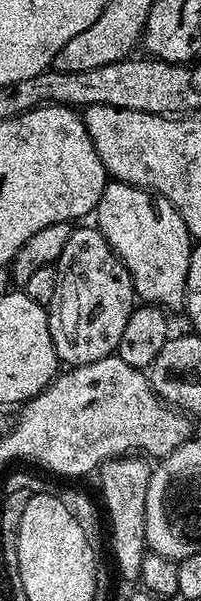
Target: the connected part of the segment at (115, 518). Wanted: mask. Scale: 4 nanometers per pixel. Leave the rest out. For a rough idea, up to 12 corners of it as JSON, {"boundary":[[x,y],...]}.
{"boundary":[[102,464],[113,566],[137,580],[148,553],[144,505],[151,464]]}

